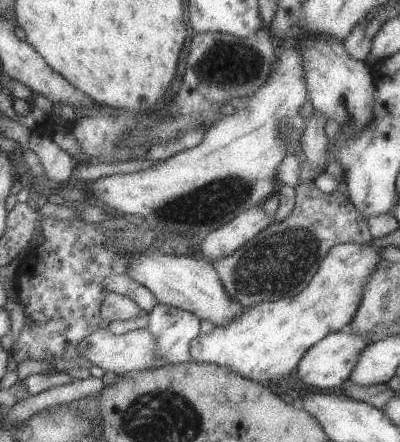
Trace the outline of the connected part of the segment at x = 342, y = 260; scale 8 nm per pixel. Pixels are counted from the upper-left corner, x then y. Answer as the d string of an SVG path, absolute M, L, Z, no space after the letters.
M344 243L333 246L324 257L316 276L310 284L296 296L284 297L272 302L260 302L256 306L249 306L242 316L228 322L224 326L217 326L212 332L201 333L190 342L190 354L198 363L212 363L226 366L232 372L250 378L254 382L266 385L266 382L280 382L290 384L291 377L296 373L296 367L304 353L328 334L340 332L350 326L360 308L360 300L364 294L364 284L376 264L384 260L379 256L382 248L370 246L369 243Z

